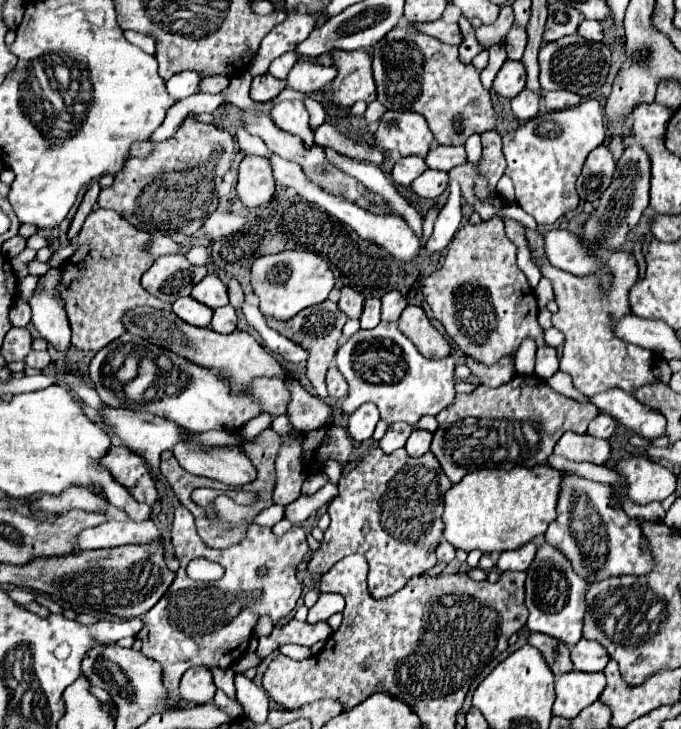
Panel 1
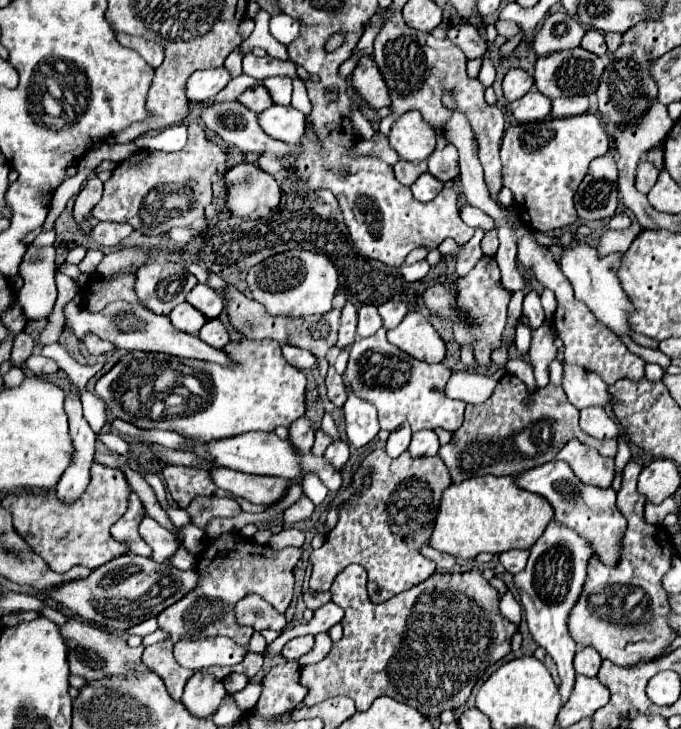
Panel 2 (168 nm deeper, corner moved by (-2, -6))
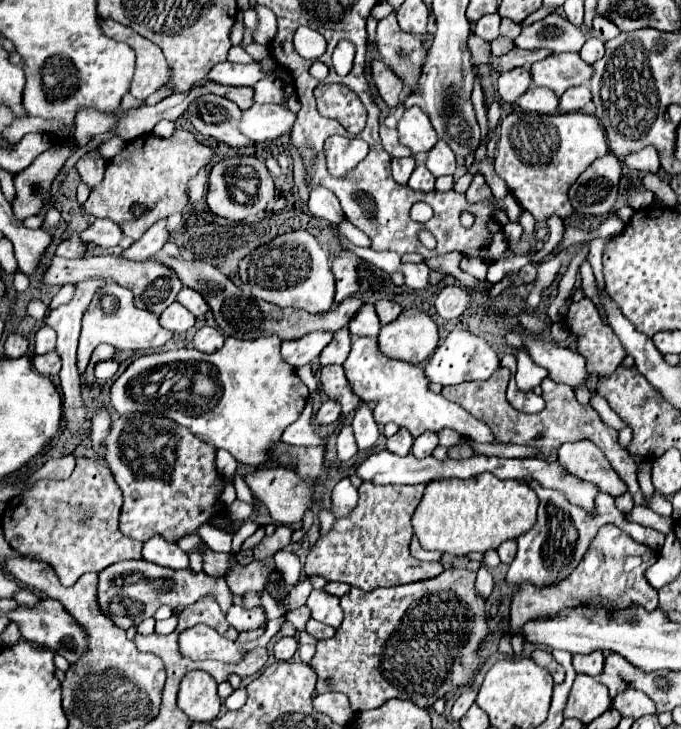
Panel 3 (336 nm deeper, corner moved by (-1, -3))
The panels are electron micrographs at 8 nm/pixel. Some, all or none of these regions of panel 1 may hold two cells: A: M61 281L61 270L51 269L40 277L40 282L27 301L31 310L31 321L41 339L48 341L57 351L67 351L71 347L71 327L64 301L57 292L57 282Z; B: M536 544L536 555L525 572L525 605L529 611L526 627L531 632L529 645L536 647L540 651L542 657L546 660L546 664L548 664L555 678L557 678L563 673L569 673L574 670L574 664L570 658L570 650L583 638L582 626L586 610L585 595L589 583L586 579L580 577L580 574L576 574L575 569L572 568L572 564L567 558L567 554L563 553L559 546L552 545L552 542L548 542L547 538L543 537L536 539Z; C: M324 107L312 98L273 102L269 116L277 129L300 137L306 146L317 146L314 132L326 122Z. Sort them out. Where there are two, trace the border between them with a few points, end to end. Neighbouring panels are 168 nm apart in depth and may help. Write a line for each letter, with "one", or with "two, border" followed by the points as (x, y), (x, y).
A: one
B: two, border (531, 633), (542, 632), (564, 642), (570, 648)
C: two, border (302, 101), (308, 114), (308, 126), (313, 132)

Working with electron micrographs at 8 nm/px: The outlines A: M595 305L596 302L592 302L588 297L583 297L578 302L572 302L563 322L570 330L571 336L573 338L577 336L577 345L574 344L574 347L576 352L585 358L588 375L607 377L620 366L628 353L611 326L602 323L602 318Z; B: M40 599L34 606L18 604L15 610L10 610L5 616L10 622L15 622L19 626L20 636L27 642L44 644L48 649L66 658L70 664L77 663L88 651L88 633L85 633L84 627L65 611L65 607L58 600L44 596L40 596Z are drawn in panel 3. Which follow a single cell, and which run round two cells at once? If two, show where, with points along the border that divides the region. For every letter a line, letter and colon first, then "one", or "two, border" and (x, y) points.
A: one
B: one

